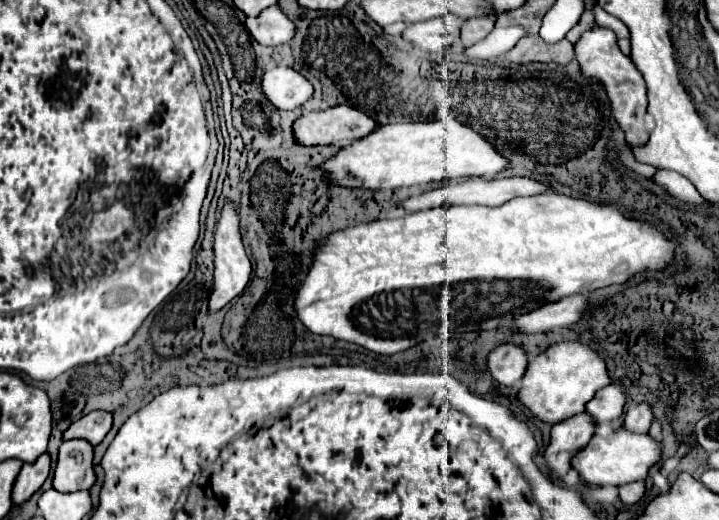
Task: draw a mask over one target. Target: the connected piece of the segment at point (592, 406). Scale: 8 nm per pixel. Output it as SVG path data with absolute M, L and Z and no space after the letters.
M619 382L599 390L593 400L587 404L587 412L597 420L597 424L601 422L611 422L615 418L619 418L623 414L623 406L625 406L625 390Z

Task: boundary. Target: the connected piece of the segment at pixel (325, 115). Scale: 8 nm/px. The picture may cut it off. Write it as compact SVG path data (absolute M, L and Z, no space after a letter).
M339 104L323 112L309 112L297 118L293 130L299 144L335 144L347 146L363 136L369 136L379 124L361 110Z

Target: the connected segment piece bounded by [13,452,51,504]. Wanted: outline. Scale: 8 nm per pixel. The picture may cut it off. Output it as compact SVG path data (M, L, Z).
M45 452L43 456L39 456L39 460L31 462L31 464L23 464L17 480L15 480L15 486L13 486L13 500L17 504L29 500L35 490L39 490L45 482L45 478L49 476L49 470L51 470L51 456Z

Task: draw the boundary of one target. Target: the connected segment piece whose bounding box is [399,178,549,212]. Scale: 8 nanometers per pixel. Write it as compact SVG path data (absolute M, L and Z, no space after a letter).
M467 178L461 182L451 182L445 186L439 186L435 190L423 192L421 196L411 196L407 198L399 208L401 210L409 210L409 212L417 212L417 210L427 210L427 208L437 208L437 206L445 206L445 204L485 204L485 206L497 206L497 204L505 204L511 198L517 196L537 196L547 192L549 186L539 182L539 180L531 180L531 178Z

